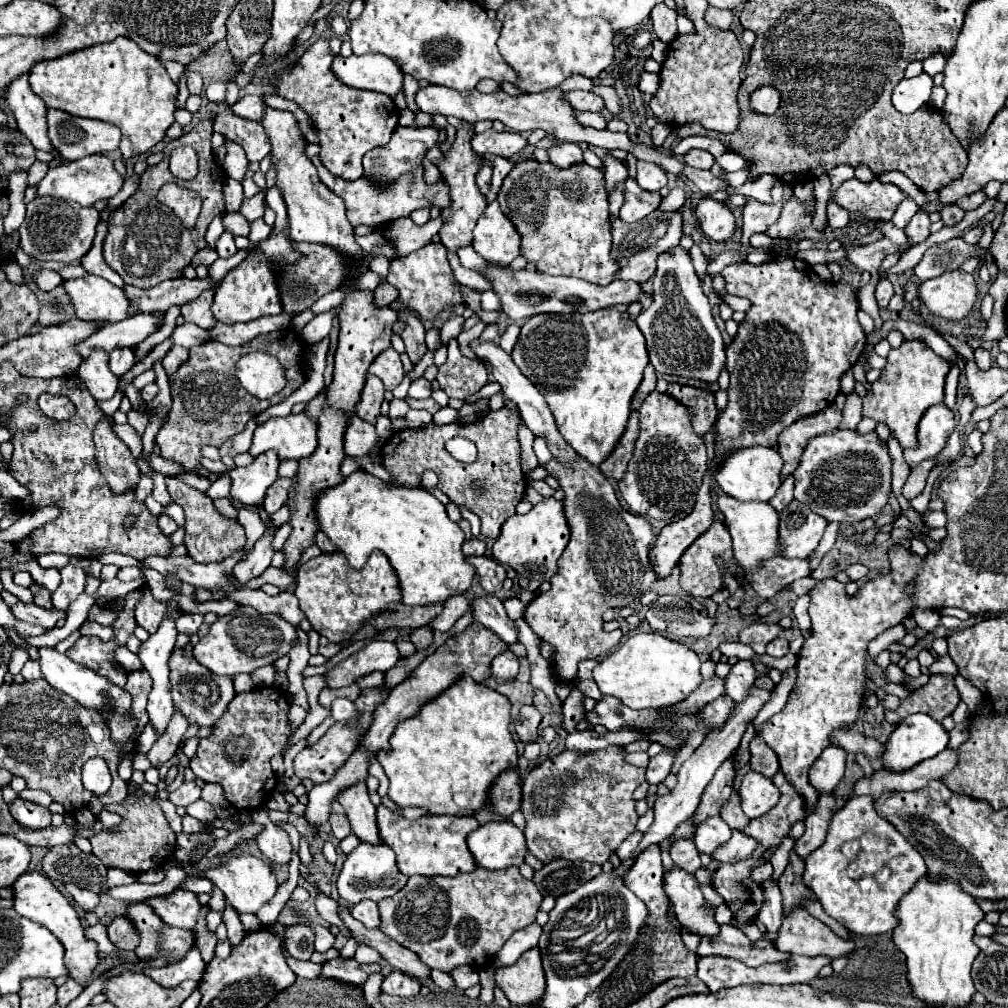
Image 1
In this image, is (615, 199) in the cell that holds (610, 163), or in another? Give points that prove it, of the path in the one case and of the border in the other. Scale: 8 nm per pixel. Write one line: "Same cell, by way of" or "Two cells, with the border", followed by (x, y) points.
Two cells, with the border (609, 193), (612, 190), (614, 190), (615, 185), (619, 181), (624, 181)

